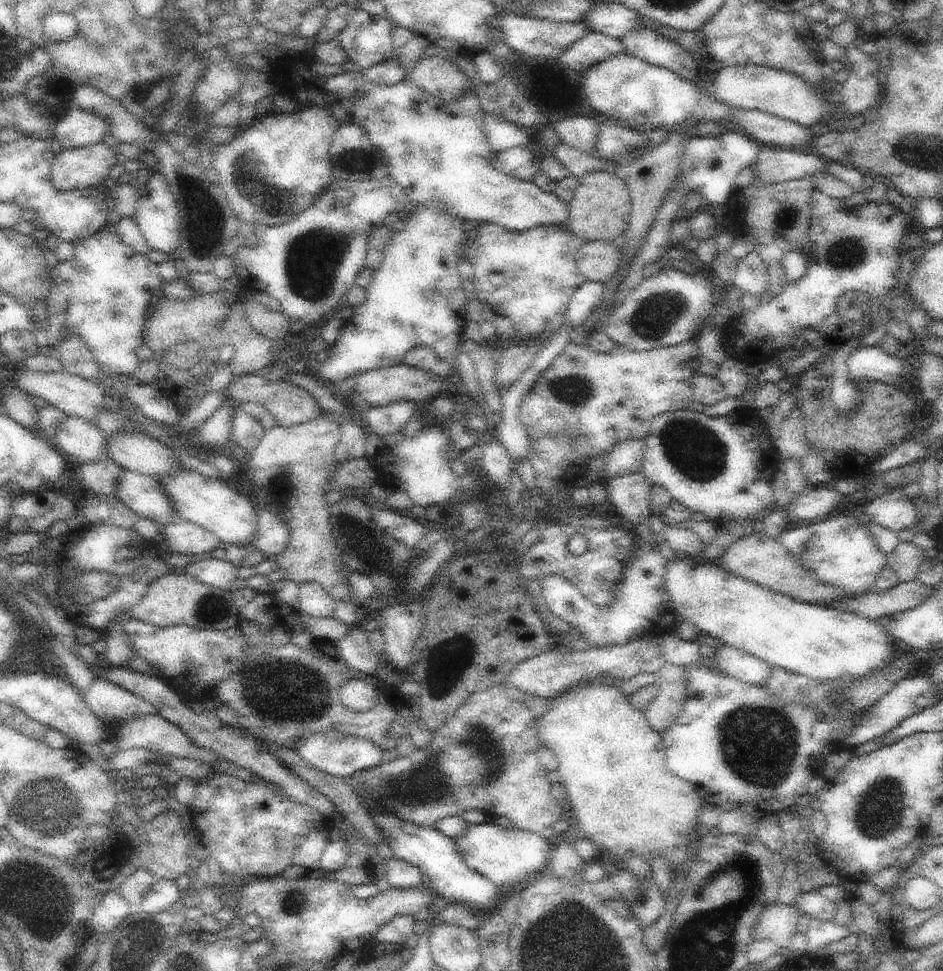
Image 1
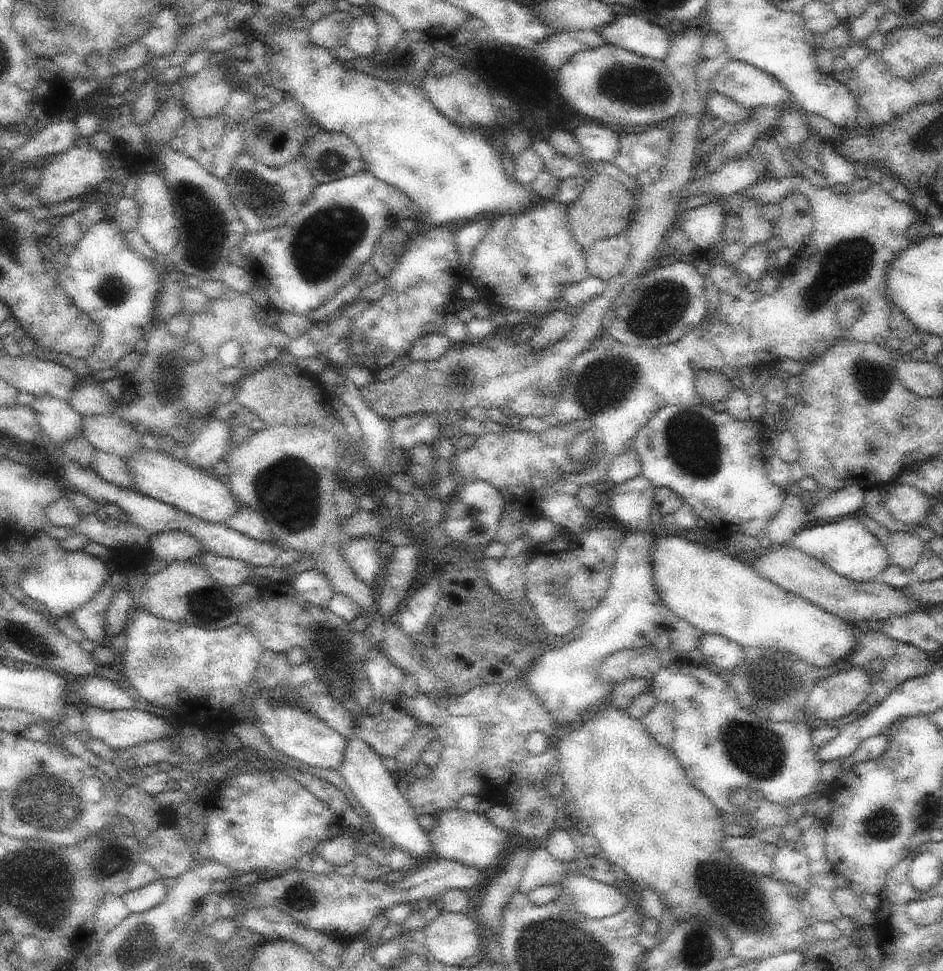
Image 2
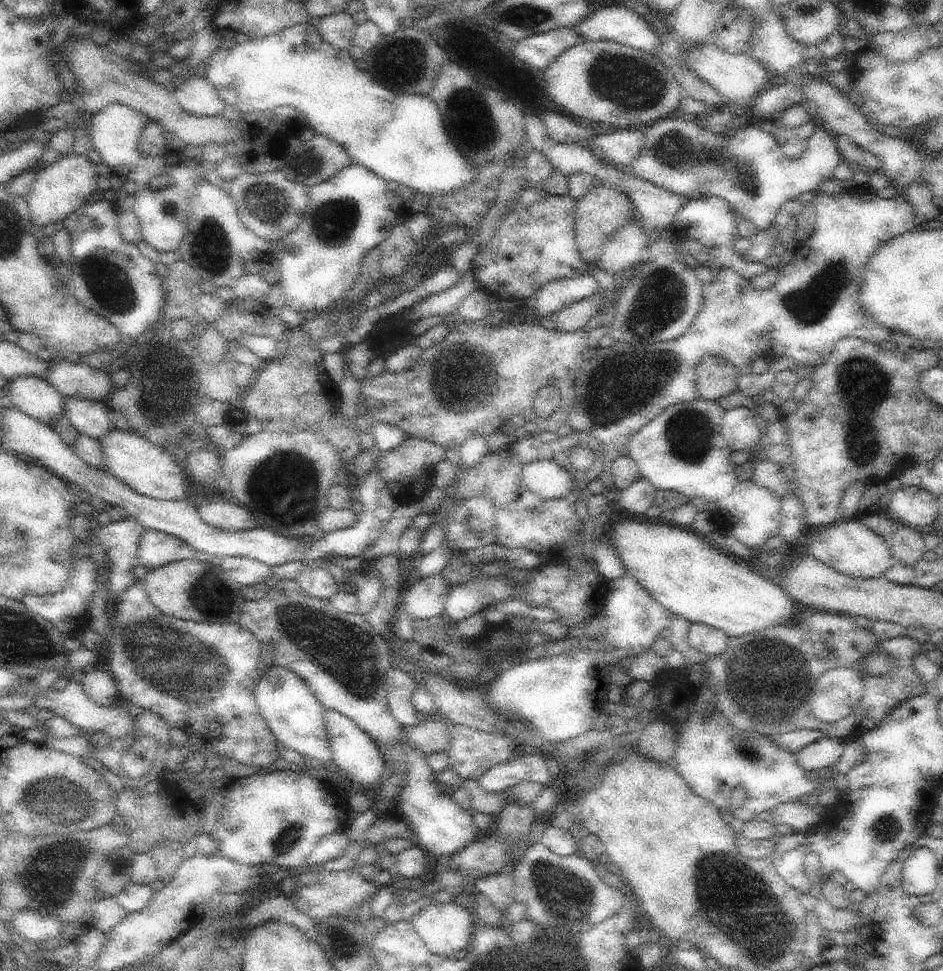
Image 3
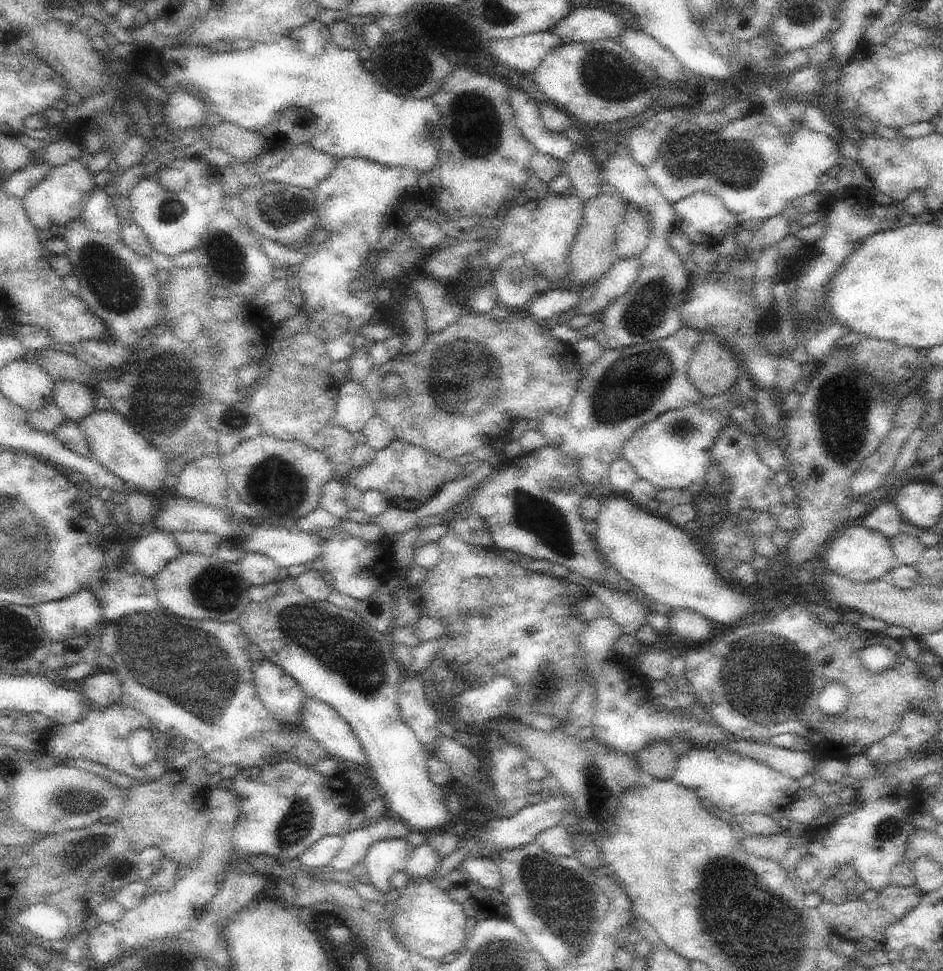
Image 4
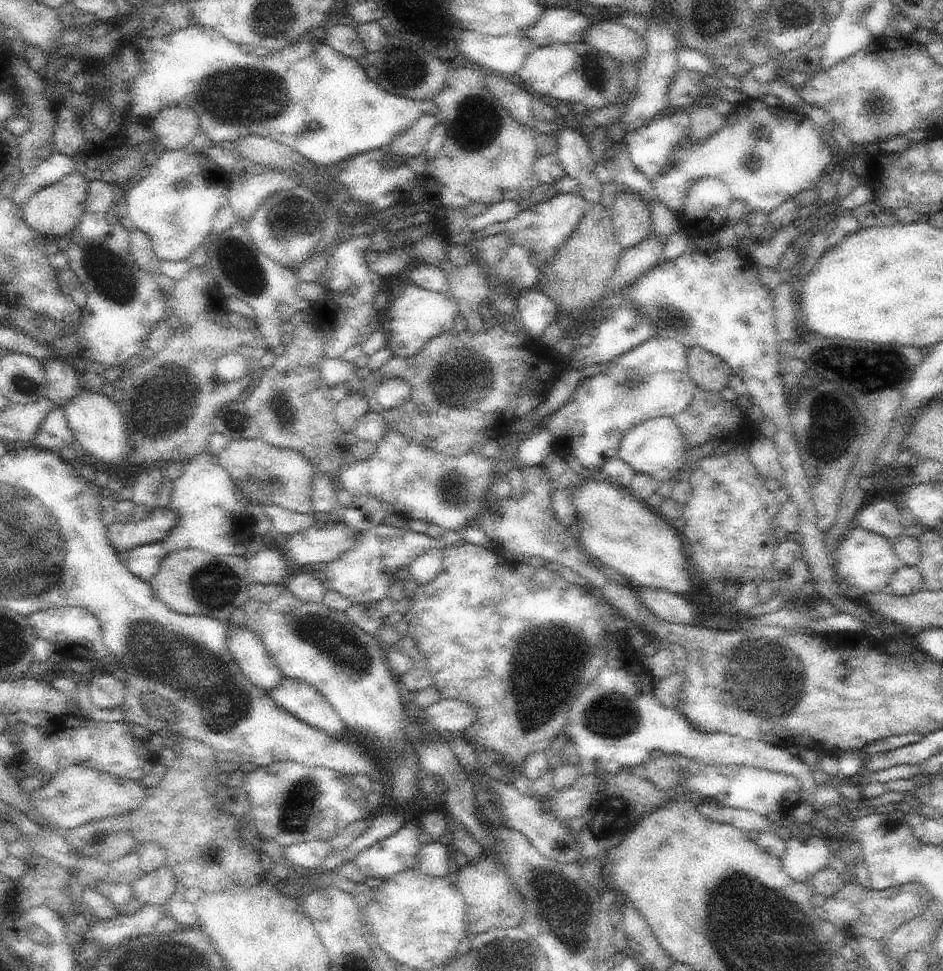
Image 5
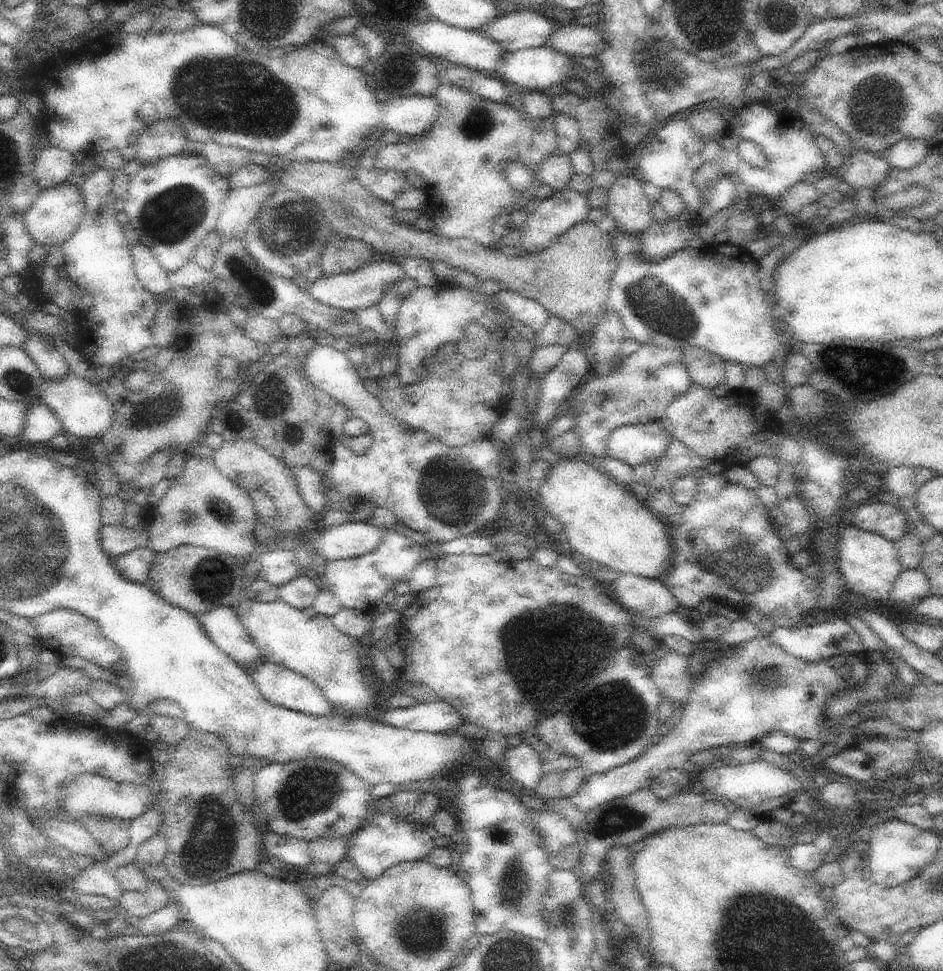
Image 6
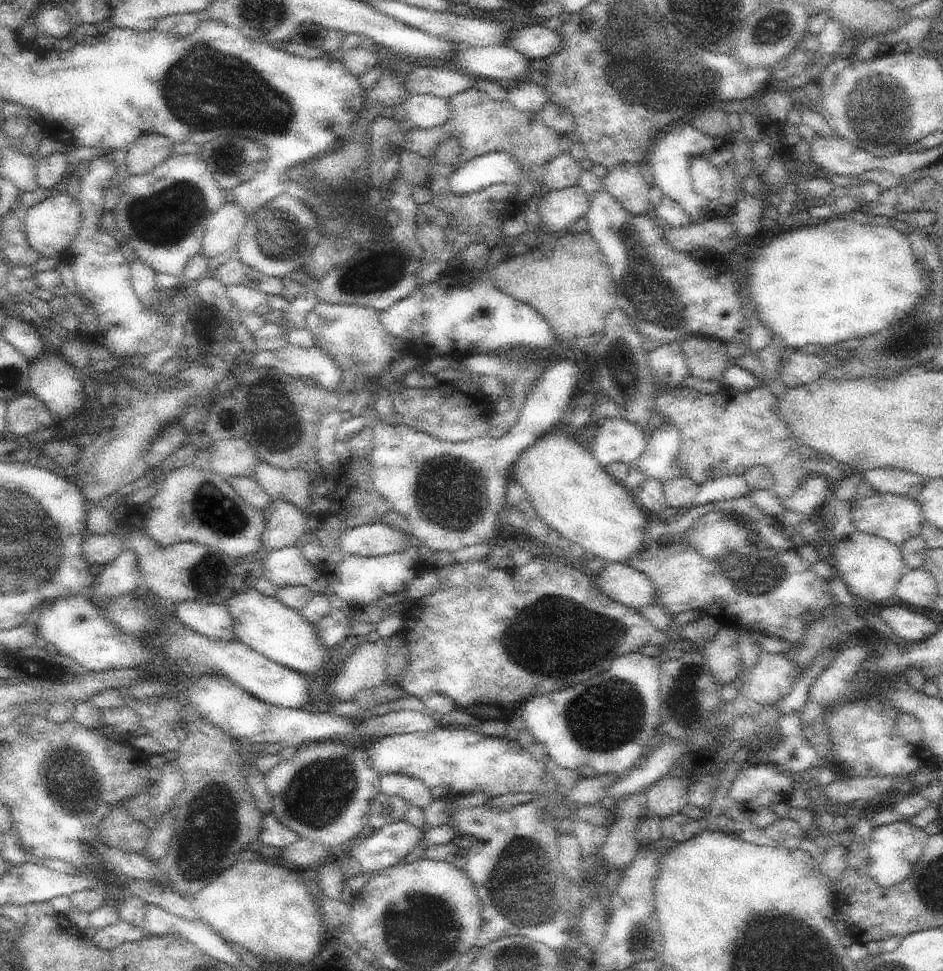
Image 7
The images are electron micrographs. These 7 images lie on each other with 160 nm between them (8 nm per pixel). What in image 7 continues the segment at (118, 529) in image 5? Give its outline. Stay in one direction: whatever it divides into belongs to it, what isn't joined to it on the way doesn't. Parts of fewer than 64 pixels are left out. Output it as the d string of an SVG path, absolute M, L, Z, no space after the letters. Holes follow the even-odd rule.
M92 532L84 534L83 558L88 565L105 566L120 555L126 545L114 534L96 535Z

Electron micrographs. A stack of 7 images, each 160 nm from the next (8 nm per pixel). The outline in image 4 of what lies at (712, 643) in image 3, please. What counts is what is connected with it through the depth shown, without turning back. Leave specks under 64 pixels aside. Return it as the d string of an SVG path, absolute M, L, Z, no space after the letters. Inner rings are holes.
M676 608L669 610L670 631L680 635L684 640L690 640L694 644L704 644L714 636L712 622L688 608Z

